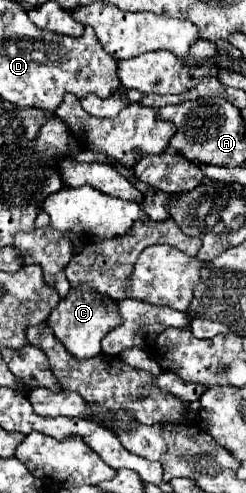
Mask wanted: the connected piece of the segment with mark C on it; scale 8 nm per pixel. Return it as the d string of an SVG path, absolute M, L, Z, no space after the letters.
M80 285L78 289L70 287L68 295L60 299L56 309L48 317L48 325L52 327L54 335L80 361L96 357L102 351L100 341L120 323L122 323L122 317L118 313L118 303L114 299L110 299L108 295L102 295L102 293L94 291L90 285Z

